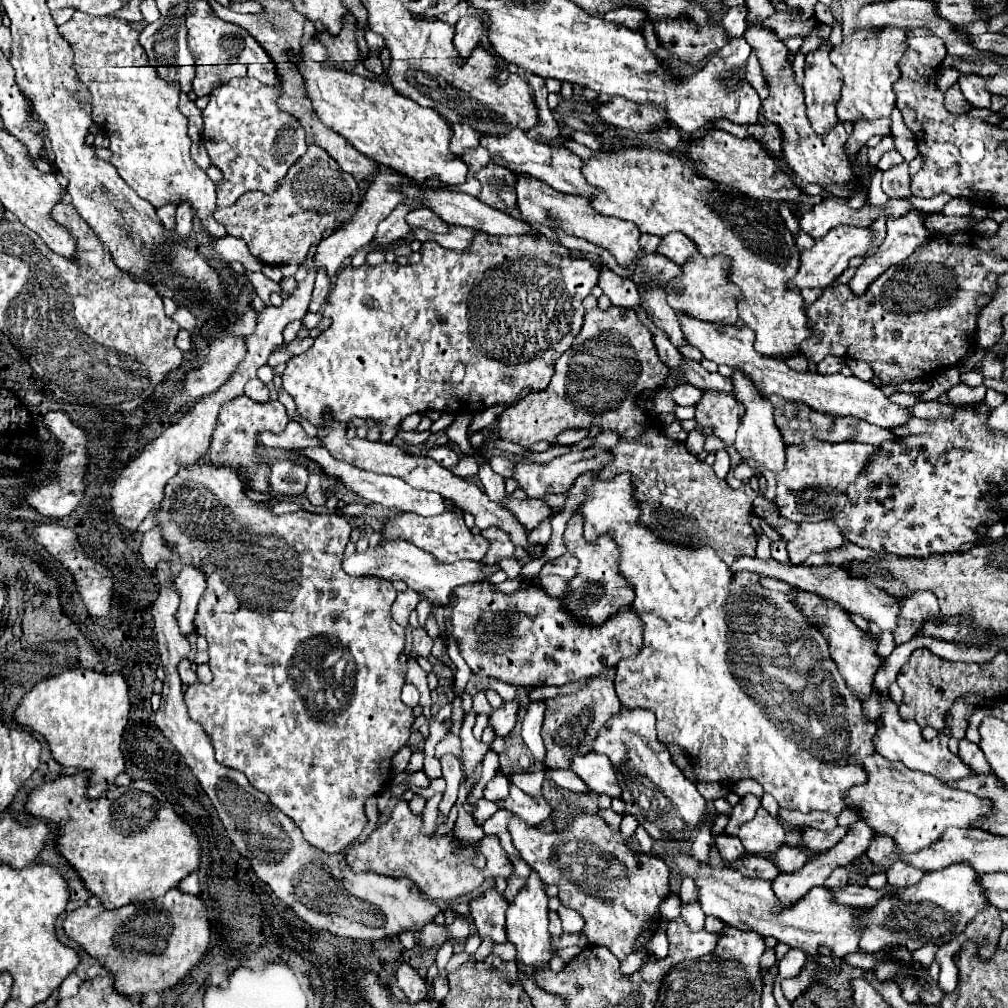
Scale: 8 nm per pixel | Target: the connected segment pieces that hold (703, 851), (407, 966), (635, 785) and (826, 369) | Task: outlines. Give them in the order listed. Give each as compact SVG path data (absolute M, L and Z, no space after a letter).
M705 821L693 841L693 851L691 851L693 859L697 859L699 863L709 863L709 843L711 843L711 823Z
M401 963L399 969L395 971L395 979L399 989L411 999L411 1001L421 1001L427 995L427 981L421 975L421 971L417 967L413 967L411 963Z
M623 707L619 715L605 723L595 739L593 751L605 753L613 761L623 789L621 799L627 803L625 813L635 815L639 825L643 825L653 839L673 843L675 839L669 833L697 831L709 817L707 801L699 795L697 785L689 781L677 765L673 765L667 747L657 741L653 711Z
M825 357L817 365L817 371L823 375L831 375L831 373L839 373L843 367L845 367L845 361L841 357Z

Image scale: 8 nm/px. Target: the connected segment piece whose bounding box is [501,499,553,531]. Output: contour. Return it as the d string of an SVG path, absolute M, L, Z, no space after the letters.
M525 499L525 501L501 501L503 507L507 507L509 511L513 511L517 515L517 519L531 531L533 527L537 527L537 523L541 523L545 517L553 515L553 511L549 509L549 505L545 501L537 501L537 499Z

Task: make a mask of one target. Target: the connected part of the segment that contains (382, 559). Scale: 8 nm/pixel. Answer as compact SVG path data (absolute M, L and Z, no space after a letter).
M391 541L385 545L377 545L375 549L367 549L365 553L353 553L351 557L347 557L343 561L343 569L345 573L353 575L353 577L365 577L365 575L375 575L375 577L383 577L387 581L395 581L401 579L405 581L413 591L425 595L429 601L445 605L445 601L449 601L449 593L463 583L473 583L473 581L485 581L489 575L495 575L497 571L501 571L499 565L487 565L481 561L471 561L471 559L463 559L457 563L441 563L437 561L433 555L421 551L419 547L411 545L411 543L403 543L403 541Z

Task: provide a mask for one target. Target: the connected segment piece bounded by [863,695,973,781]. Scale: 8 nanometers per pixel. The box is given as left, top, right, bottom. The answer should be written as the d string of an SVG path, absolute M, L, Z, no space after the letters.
M877 695L863 699L863 711L871 721L877 721L877 719L883 721L883 725L877 729L875 747L877 747L877 753L883 755L885 759L901 761L905 767L913 771L937 775L941 781L957 781L957 779L973 775L973 771L969 771L969 767L961 763L961 757L949 751L945 737L935 737L933 741L925 741L921 735L921 727L915 721L903 721L897 713L897 705L891 699L887 699L885 703L881 703Z

